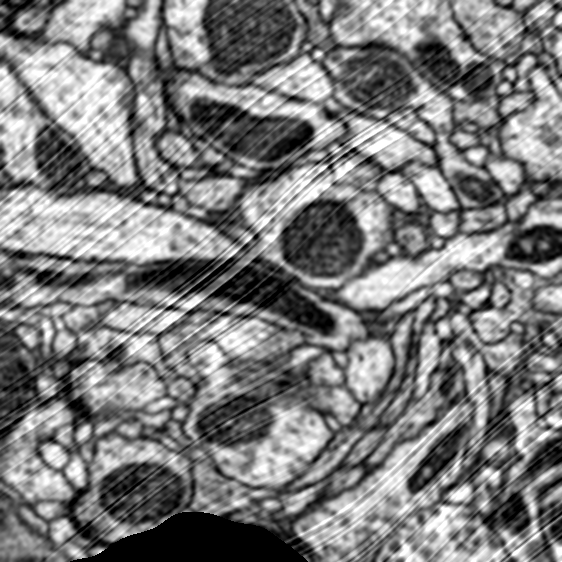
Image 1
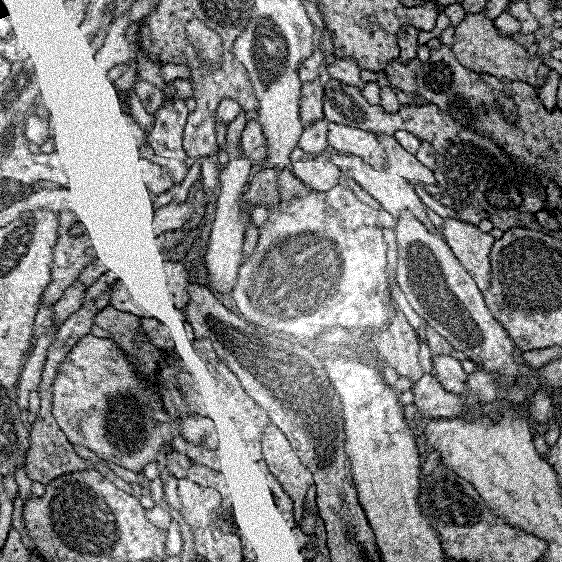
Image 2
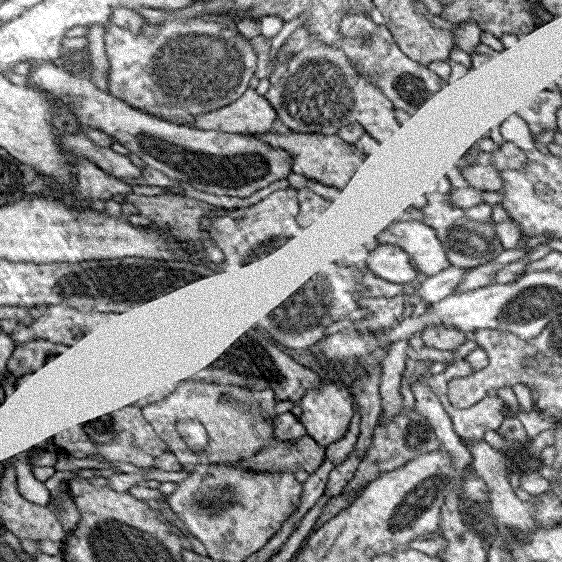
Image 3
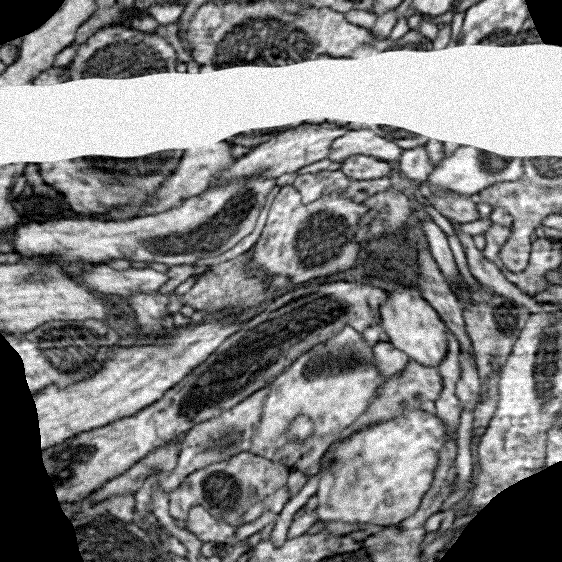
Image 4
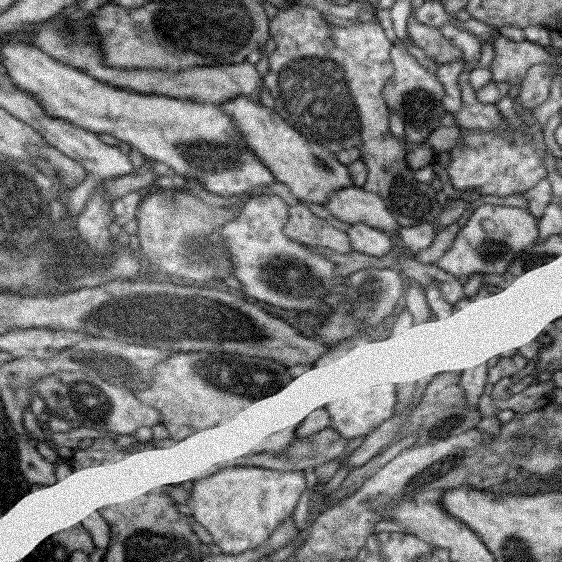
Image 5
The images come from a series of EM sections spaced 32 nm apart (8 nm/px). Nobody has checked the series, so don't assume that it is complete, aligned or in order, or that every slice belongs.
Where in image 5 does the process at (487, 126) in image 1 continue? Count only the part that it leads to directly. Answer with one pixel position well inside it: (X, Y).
(444, 138)

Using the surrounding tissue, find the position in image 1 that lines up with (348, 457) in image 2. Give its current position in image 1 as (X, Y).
(125, 263)

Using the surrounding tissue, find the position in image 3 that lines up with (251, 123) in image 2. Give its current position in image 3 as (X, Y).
(460, 339)

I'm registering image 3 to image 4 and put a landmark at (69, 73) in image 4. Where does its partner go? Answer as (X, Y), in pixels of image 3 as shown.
(154, 33)

